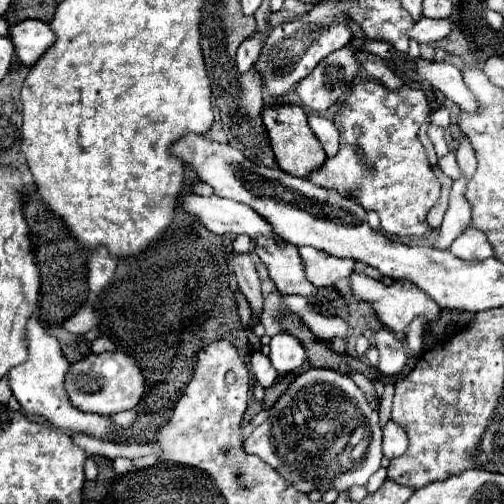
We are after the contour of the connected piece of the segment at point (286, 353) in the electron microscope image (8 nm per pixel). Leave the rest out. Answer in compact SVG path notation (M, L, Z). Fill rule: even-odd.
M278 333L270 341L270 363L278 375L292 373L300 369L306 361L306 349L302 343L290 333Z

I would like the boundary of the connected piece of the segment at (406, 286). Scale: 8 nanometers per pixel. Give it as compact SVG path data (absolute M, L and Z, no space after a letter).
M352 273L352 285L350 287L358 299L370 301L370 305L374 307L382 325L386 325L392 333L404 333L406 335L406 341L408 341L412 355L420 355L422 333L424 333L426 325L438 321L438 315L440 315L438 305L430 297L426 297L420 289L416 289L416 285L412 285L408 281L394 281L392 285L384 285L382 281L376 281L376 279L370 279L364 275L356 275L356 273Z

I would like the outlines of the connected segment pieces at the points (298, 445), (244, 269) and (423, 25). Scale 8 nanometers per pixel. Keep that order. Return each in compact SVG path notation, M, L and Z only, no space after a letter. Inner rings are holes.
M308 369L296 377L296 381L286 389L286 393L270 409L270 417L254 429L254 433L244 441L244 449L258 455L264 463L272 465L290 485L302 493L312 489L328 491L348 491L352 485L366 485L370 475L380 467L382 459L382 429L378 425L378 413L368 407L364 393L354 385L354 381L330 369Z
M248 253L234 257L234 275L238 281L240 293L246 297L246 301L252 309L252 315L260 317L260 313L264 309L264 297L260 291L260 279L258 279L256 267L254 267Z
M422 17L414 27L412 27L412 33L408 33L408 37L416 39L418 43L434 43L434 41L440 41L444 37L448 37L454 29L454 23L452 19L428 19L428 17Z

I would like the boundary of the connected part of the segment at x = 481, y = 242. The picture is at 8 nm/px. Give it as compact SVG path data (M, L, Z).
M468 227L464 233L460 233L452 245L448 247L450 253L456 253L456 257L466 259L466 261L476 261L476 259L486 259L492 257L492 245L488 243L486 235L480 233L474 227Z

